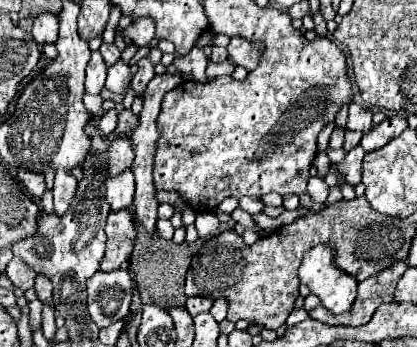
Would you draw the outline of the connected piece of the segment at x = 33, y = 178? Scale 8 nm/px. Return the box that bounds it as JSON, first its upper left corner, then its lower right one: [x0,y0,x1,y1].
[18,171,46,200]

